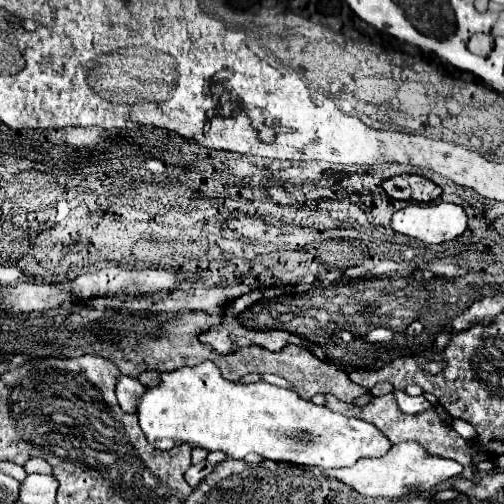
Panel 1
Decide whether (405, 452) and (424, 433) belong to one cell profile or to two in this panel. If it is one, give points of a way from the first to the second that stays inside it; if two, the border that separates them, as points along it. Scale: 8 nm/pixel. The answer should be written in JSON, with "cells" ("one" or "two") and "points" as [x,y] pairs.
{"cells":"two","points":[[392,445],[408,441],[419,442],[430,453],[455,460],[455,462],[462,464],[464,468]]}

